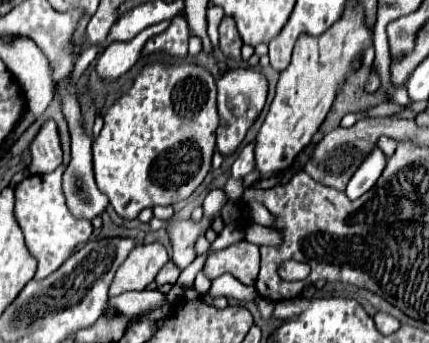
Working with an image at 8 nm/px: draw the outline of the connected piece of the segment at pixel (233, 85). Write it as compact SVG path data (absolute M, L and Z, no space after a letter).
M234 68L228 70L216 84L218 84L218 114L220 114L220 126L216 130L216 146L222 152L222 156L228 156L240 146L248 128L262 112L268 94L268 82L266 76L256 68Z

